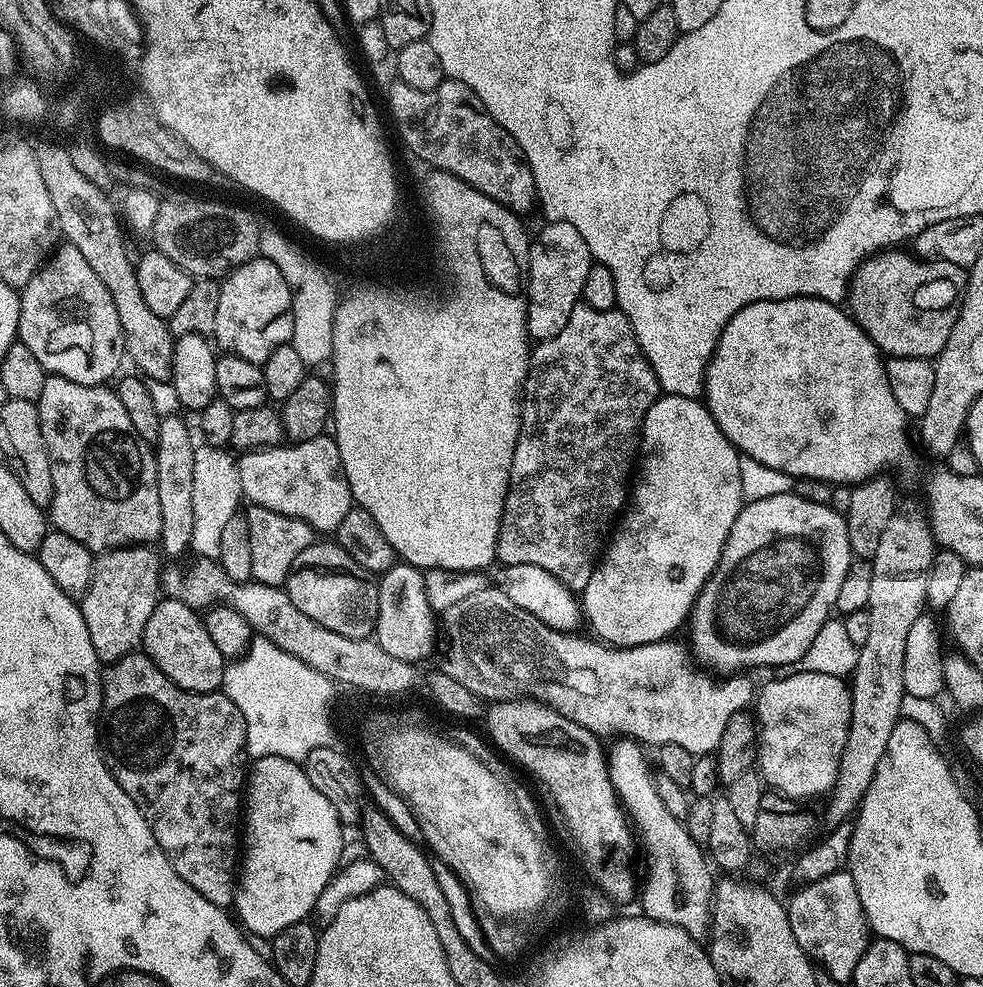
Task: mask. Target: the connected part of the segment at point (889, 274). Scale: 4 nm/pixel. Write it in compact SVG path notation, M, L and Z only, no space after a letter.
M883 250L861 261L852 273L846 304L856 325L876 343L885 357L932 360L939 356L946 346L946 338L950 338L950 330L954 330L960 301L964 299L966 272L945 260L925 260L911 251L900 251L904 250Z

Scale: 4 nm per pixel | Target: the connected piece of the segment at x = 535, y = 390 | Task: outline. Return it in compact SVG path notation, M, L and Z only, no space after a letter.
M579 302L570 312L566 326L563 326L556 337L539 341L531 349L528 358L528 377L524 380L520 405L520 433L518 434L518 442L514 446L512 477L508 483L508 493L504 499L504 513L496 542L496 560L499 563L502 562L501 565L542 566L542 570L554 574L554 578L558 578L567 588L571 588L573 593L583 593L586 582L590 582L590 574L596 569L606 547L610 529L617 523L618 517L625 511L630 499L630 477L633 475L634 465L638 460L640 431L643 429L644 419L650 406L654 406L654 402L661 394L658 378L654 374L650 362L644 357L638 346L633 321L627 320L624 313L616 308L594 310L594 306Z

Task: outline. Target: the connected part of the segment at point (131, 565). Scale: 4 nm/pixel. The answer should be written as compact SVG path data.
M148 546L113 548L95 557L90 586L79 605L90 642L94 645L94 654L101 665L107 666L121 660L141 647L146 622L150 614L154 614L156 603L162 599L162 560L152 550Z

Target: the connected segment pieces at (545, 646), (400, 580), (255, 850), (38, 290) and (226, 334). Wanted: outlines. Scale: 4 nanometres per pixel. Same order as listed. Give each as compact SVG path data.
M499 586L478 590L478 594L450 606L450 610L443 613L442 628L448 631L448 640L452 643L448 648L446 671L481 701L539 700L601 738L627 738L641 746L673 744L690 750L695 757L707 756L719 748L726 722L730 722L734 714L745 711L754 700L754 688L752 692L747 675L732 674L721 679L724 680L721 684L714 684L703 676L703 671L695 672L684 661L675 639L617 648L595 639L586 640L581 634L559 632L522 610L522 606L510 602Z
M397 562L393 568L382 573L378 580L378 622L376 623L376 630L374 633L374 639L376 643L382 646L382 650L386 650L386 654L394 654L394 658L398 658L399 660L407 660L409 662L424 660L431 654L432 647L436 644L436 628L438 632L438 616L437 613L433 612L432 606L426 596L426 590L424 589L424 572L421 571L421 569L415 568L413 564Z
M261 756L251 761L246 776L246 799L242 804L242 844L246 851L238 868L234 912L252 936L277 936L286 926L294 926L313 915L318 894L326 890L340 864L340 851L346 839L343 831L334 806L326 802L326 794L314 790L314 782L306 778L297 761L277 756Z
M61 243L44 261L44 267L37 270L34 278L30 278L30 282L26 282L26 286L19 293L19 298L19 343L28 347L34 353L34 358L42 362L45 373L61 376L70 382L101 386L107 385L117 375L115 372L119 370L120 363L125 363L126 353L122 322L118 322L118 310L114 310L114 298L110 298L110 290L102 286L98 274L94 274L86 258L82 258L82 254L73 244Z
M257 255L254 260L247 260L242 266L238 266L233 272L220 280L220 293L218 294L218 322L214 340L217 345L221 344L225 353L241 356L250 362L263 365L266 358L278 346L289 343L292 339L292 291L282 278L282 270L274 266L262 255Z

